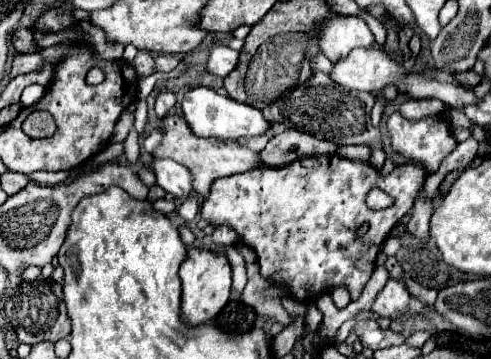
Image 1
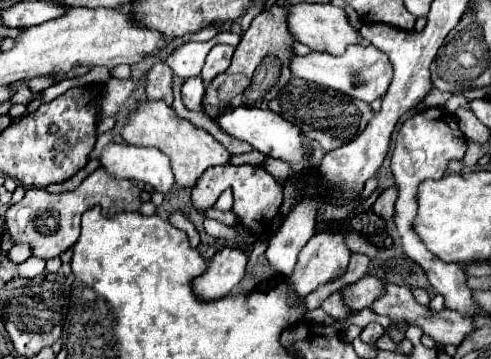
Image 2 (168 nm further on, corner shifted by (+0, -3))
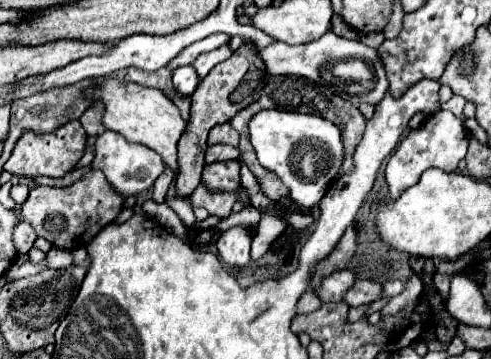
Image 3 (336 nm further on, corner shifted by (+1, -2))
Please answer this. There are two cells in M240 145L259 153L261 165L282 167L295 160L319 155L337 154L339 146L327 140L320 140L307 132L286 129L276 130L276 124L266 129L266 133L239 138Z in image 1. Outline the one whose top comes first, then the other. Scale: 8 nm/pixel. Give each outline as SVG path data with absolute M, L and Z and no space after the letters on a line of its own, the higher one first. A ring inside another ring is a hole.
M272 124L266 129L266 133L258 136L239 138L239 143L240 145L250 148L250 151L259 153L262 152L262 149L264 149L266 144L268 144L268 141L270 141L271 137L274 137L276 133L278 133L276 124Z
M286 129L278 131L259 152L261 165L282 167L295 160L319 155L337 154L339 146L320 140L307 132Z

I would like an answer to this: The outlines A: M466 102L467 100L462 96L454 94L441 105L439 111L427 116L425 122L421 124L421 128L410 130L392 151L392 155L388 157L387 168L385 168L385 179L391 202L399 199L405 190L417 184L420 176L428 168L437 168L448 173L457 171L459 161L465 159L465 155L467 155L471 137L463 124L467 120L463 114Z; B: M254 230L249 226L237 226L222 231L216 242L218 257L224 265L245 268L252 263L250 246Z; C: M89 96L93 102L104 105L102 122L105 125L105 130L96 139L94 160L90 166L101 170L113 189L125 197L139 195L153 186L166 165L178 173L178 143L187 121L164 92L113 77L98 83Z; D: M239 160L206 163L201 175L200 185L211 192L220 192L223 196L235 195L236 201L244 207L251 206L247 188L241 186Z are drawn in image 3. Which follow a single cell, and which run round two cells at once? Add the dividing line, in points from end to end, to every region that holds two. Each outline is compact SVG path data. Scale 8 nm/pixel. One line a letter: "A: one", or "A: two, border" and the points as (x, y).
A: two, border (440, 109), (451, 111), (463, 122)
B: one
C: two, border (105, 129), (112, 129), (120, 133), (129, 142), (146, 145), (166, 164)
D: one

